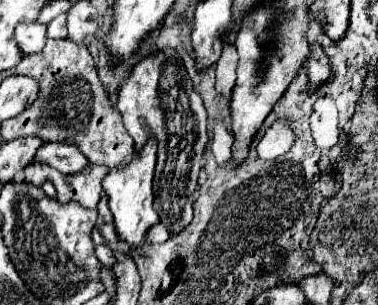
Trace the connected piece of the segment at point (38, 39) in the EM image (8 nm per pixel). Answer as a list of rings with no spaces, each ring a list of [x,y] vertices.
[[[22,22],[16,28],[16,42],[24,56],[40,52],[46,44],[46,26],[38,22]]]

